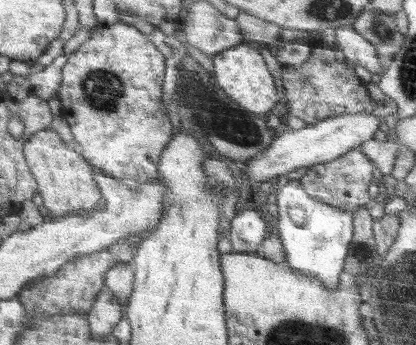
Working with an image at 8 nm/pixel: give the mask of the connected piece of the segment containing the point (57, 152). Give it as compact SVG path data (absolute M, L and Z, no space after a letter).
M48 129L33 135L25 148L29 168L40 182L40 194L43 195L44 205L49 208L56 218L71 215L77 210L94 210L101 200L102 192L94 178L92 166L71 148L63 144L59 132Z

